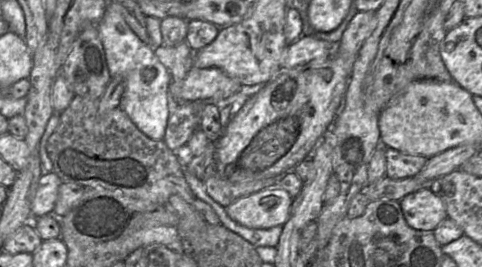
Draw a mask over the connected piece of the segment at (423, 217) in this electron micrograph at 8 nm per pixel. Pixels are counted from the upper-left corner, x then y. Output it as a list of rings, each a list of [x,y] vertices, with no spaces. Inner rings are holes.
[[[436,183],[434,188],[423,188],[409,193],[403,197],[399,203],[406,223],[415,230],[433,232],[433,230],[447,218],[445,204],[436,192]]]

